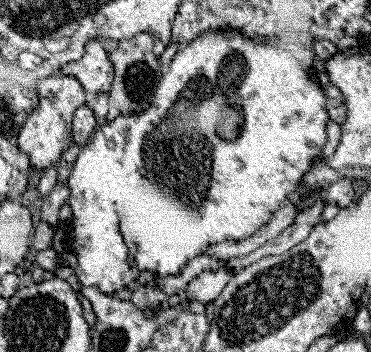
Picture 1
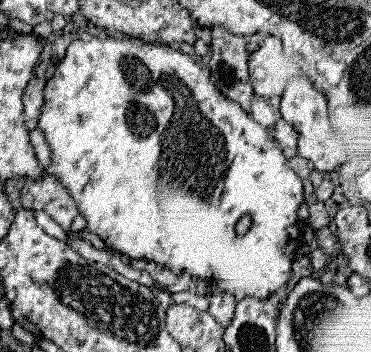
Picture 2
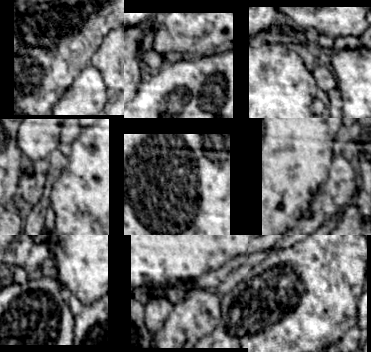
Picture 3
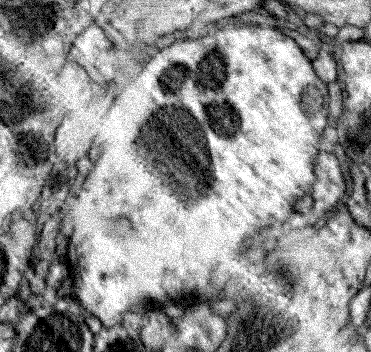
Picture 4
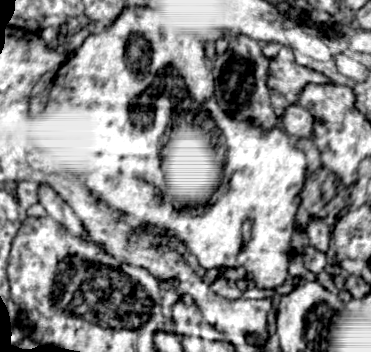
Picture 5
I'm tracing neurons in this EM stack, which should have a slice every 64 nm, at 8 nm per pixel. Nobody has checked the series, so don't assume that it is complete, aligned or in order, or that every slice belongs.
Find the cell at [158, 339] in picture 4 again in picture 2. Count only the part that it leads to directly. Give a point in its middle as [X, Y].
[221, 307]

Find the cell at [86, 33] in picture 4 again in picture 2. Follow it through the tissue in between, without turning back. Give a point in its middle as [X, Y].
[267, 71]

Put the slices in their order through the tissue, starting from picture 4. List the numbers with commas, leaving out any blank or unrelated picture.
4, 3, 2, 1, 5

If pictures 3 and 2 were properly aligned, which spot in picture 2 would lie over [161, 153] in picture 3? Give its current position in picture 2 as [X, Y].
[194, 134]

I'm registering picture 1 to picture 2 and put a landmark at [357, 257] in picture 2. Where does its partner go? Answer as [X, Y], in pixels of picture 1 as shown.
[7, 260]

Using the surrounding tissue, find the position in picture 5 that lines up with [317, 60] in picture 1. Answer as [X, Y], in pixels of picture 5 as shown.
[59, 47]

